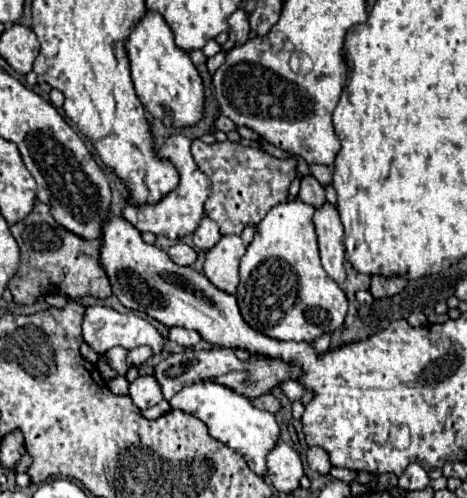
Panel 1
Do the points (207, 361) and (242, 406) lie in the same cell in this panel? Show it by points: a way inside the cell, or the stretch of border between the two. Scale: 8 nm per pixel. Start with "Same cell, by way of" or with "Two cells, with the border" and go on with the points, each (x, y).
Two cells, with the border (191, 385), (211, 380), (211, 382), (231, 387), (234, 391), (240, 392), (240, 395), (248, 396), (248, 399), (252, 400)

